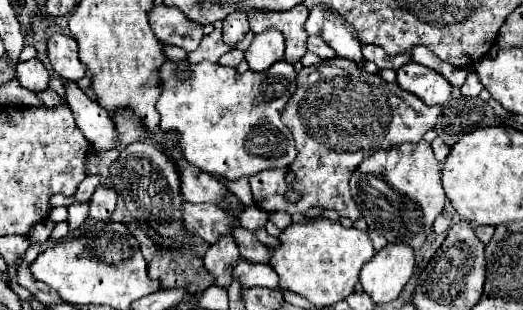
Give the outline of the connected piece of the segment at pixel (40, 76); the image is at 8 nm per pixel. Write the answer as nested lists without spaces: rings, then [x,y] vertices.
[[[38,59],[20,63],[16,67],[16,79],[28,91],[42,91],[48,87],[48,71]]]

